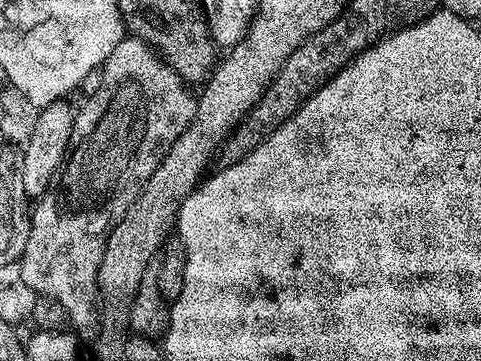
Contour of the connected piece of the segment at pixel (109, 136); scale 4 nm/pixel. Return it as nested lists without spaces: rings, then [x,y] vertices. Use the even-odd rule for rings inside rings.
[[[134,36],[123,37],[113,52],[109,52],[101,67],[102,74],[103,83],[92,92],[91,99],[83,107],[78,107],[68,152],[51,181],[51,187],[30,213],[29,240],[18,261],[25,284],[29,284],[36,295],[57,300],[57,304],[65,308],[70,329],[80,339],[87,340],[94,339],[97,333],[97,268],[105,252],[107,234],[112,225],[125,216],[133,200],[137,200],[143,185],[153,172],[157,172],[177,136],[185,132],[193,120],[197,101],[196,95],[187,91],[190,89],[183,77],[152,47]]]

